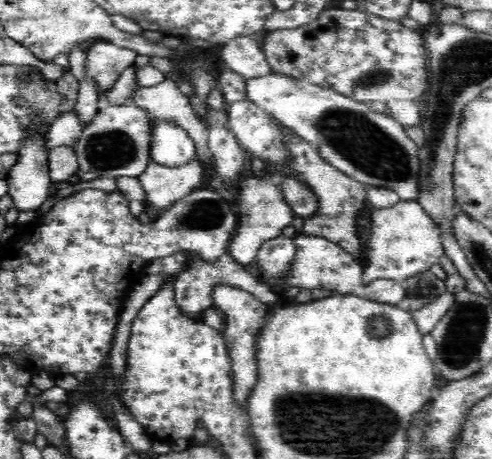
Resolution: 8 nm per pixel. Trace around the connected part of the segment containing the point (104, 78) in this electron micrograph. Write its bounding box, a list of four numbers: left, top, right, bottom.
[86,40,139,91]

